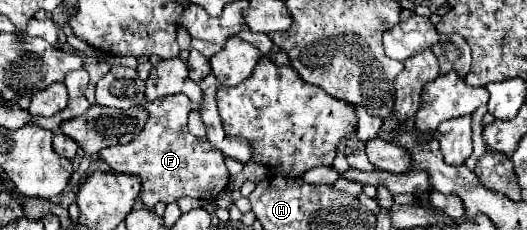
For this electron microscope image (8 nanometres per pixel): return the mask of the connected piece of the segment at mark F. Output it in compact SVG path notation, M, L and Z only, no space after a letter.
M171 95L145 105L149 121L143 131L127 145L107 147L99 151L105 161L117 173L137 175L141 179L141 199L147 207L157 201L173 203L179 197L195 197L201 201L213 201L229 183L229 171L219 153L207 139L197 139L187 129L187 117L193 109L189 97Z

